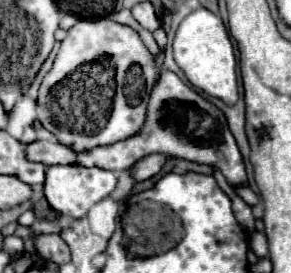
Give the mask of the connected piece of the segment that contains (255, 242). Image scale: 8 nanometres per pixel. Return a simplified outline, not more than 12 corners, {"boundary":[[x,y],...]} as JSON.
{"boundary":[[250,235],[250,247],[258,257],[268,255],[266,235]]}

